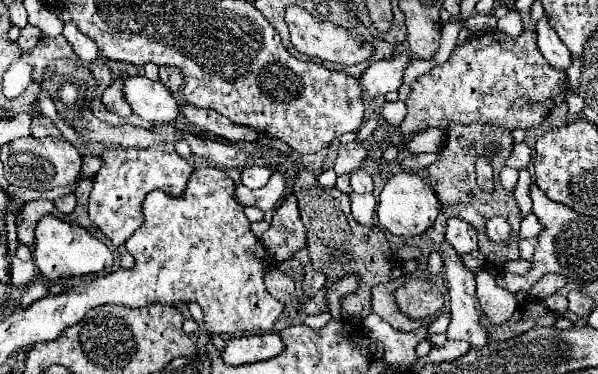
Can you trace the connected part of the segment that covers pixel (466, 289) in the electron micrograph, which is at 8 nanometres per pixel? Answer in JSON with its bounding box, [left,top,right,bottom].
[442,242,488,348]

